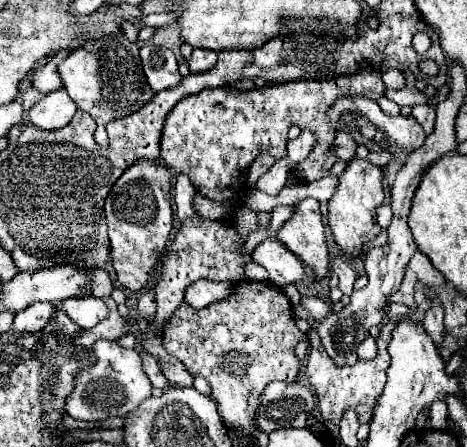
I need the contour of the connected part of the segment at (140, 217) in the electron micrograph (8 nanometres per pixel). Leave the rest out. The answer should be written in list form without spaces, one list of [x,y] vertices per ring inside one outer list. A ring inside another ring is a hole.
[[[140,160],[128,166],[124,174],[112,186],[106,198],[106,218],[108,218],[108,238],[110,238],[110,258],[116,270],[118,284],[126,290],[140,292],[148,286],[158,258],[172,230],[172,176],[170,170],[160,160]]]

